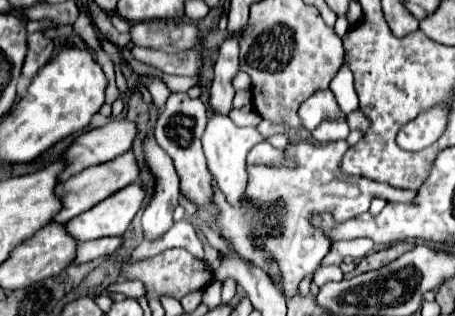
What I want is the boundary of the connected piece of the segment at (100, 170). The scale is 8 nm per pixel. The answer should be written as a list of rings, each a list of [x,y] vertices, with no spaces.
[[[131,151],[107,161],[107,163],[101,163],[101,165],[95,165],[95,167],[87,167],[83,169],[79,175],[67,179],[65,183],[59,183],[57,189],[55,189],[55,195],[61,199],[61,211],[51,219],[53,223],[67,223],[69,219],[73,219],[75,215],[91,209],[93,205],[101,203],[101,199],[107,199],[109,195],[113,195],[115,191],[123,189],[125,185],[129,185],[131,181],[135,181],[139,175],[139,169],[137,169],[137,163],[135,163],[135,157],[131,155]]]

